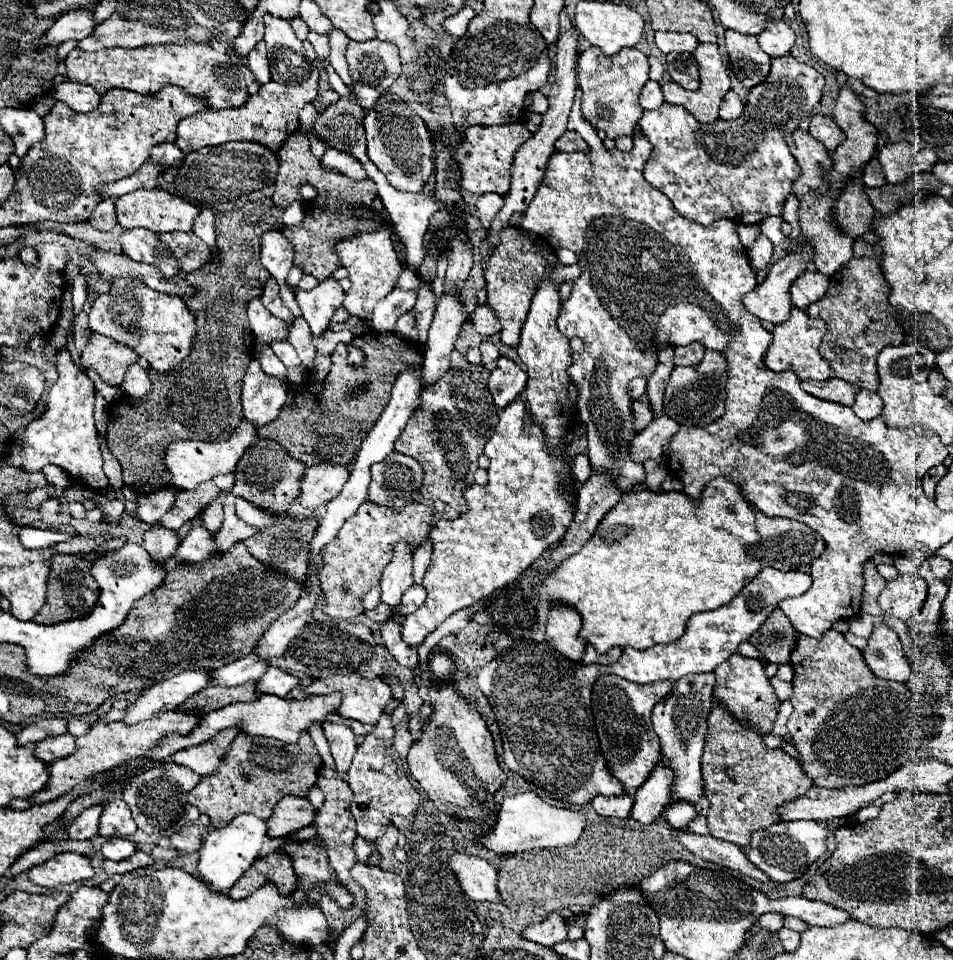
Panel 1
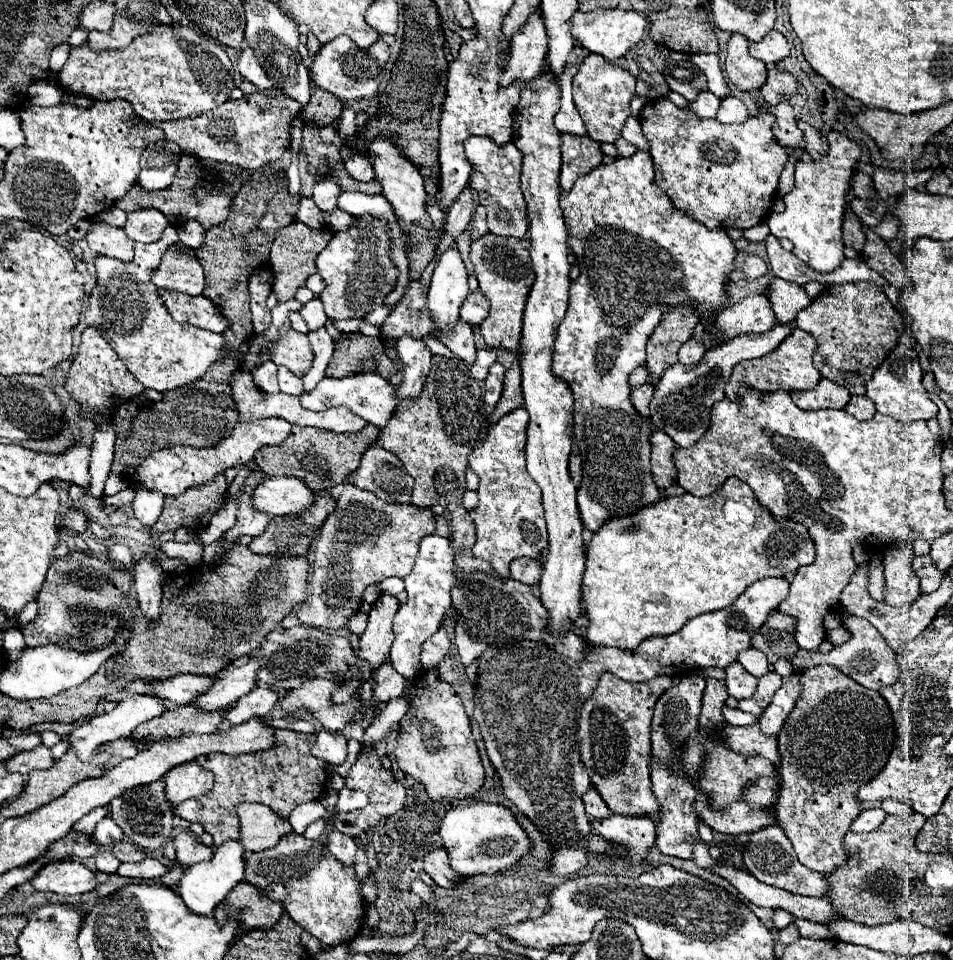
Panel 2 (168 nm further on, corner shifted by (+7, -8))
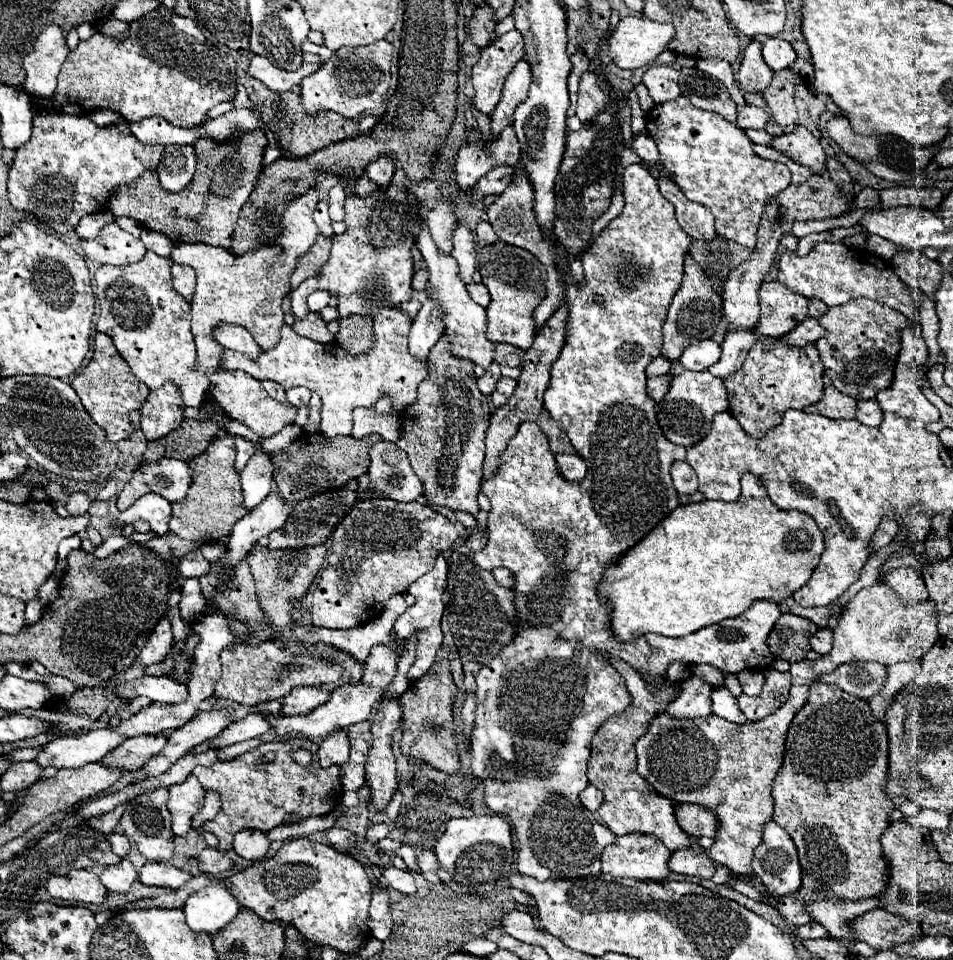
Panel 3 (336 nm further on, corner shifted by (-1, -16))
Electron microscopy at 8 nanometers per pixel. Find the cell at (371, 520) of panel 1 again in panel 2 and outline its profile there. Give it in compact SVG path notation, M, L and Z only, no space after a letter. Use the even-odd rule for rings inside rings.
M345 484L345 490L337 500L335 510L321 526L319 538L313 542L313 548L311 548L309 594L297 610L301 624L329 628L329 630L345 628L349 616L355 614L361 606L363 590L369 584L379 584L381 580L391 576L397 576L397 578L407 576L407 572L411 572L415 558L419 554L421 538L433 532L435 532L435 518L429 508L417 508L413 504L387 504L377 496L371 496L371 492L363 492L351 484Z

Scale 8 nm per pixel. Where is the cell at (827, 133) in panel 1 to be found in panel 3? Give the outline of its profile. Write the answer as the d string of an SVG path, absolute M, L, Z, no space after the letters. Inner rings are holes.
M803 126L793 128L789 134L775 136L769 146L795 160L797 164L807 166L813 174L825 172L825 150L821 148L819 140L813 138L813 134Z

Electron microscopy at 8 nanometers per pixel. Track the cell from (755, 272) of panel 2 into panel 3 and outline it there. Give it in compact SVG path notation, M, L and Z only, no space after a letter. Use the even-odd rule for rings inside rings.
M813 174L803 184L789 184L789 188L781 190L779 196L773 196L761 214L761 222L757 228L757 246L751 252L751 258L739 264L735 270L729 272L723 284L723 316L729 322L731 330L751 330L759 320L759 284L763 282L765 274L769 272L773 258L779 248L779 240L791 232L793 222L809 222L809 220L823 220L829 216L841 216L847 212L851 200L839 190L839 186L827 174Z

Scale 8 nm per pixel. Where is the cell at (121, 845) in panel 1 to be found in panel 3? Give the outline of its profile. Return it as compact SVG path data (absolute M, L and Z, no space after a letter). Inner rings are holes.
M125 858L115 866L105 866L99 872L99 880L103 882L103 886L109 892L117 892L117 894L125 894L129 892L131 884L137 880L137 872L133 868L133 864Z

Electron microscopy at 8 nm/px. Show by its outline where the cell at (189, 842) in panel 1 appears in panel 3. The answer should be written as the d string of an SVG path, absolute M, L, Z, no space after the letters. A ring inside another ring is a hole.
M205 848L199 856L199 872L217 876L217 874L227 872L231 868L233 868L233 860L215 848Z

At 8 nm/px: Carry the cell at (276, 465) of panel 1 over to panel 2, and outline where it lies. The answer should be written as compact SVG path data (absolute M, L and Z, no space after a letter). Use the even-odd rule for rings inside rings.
M253 468L251 474L247 476L247 480L245 480L241 492L237 494L239 496L237 498L237 522L223 536L225 538L225 550L233 542L237 542L239 536L245 536L245 534L251 536L251 538L259 536L267 528L267 524L271 522L271 518L273 518L271 514L267 514L267 512L255 512L255 508L253 508L253 492L263 482L261 476L263 476L263 472L259 468Z

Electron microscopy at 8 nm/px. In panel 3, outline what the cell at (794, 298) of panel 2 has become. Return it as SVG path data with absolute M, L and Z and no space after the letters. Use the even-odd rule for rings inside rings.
M779 280L759 286L759 306L761 316L755 324L755 332L763 336L785 336L807 316L807 298L791 292Z

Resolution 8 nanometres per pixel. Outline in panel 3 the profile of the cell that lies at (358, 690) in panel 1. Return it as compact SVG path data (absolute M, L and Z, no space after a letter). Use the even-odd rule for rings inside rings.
M293 688L289 692L289 696L283 698L281 702L281 712L285 716L297 716L297 714L307 714L311 712L315 706L323 704L329 700L329 694L323 692L321 688Z

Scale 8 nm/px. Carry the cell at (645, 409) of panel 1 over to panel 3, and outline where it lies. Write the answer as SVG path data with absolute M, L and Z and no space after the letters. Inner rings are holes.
M665 374L665 376L651 376L647 378L647 390L649 390L649 396L659 402L663 400L663 396L667 394L669 386L671 386L671 378L673 374Z

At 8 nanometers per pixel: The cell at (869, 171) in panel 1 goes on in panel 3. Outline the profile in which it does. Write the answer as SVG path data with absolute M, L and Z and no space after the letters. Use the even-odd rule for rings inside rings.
M861 188L859 194L855 196L855 206L861 208L861 210L875 210L875 208L879 208L881 200L879 200L877 190L873 190L873 188Z

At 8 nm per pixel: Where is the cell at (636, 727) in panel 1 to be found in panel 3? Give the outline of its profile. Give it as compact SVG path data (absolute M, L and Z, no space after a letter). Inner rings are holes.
M612 657L610 659L613 667L623 674L623 678L627 680L627 690L633 698L631 706L621 712L619 716L611 716L611 720L607 720L599 732L593 738L593 748L591 748L591 758L589 758L589 766L587 766L587 778L589 782L599 788L603 792L603 804L597 810L601 820L617 834L633 834L633 832L641 832L641 834L655 834L669 850L679 850L679 848L689 848L691 846L691 838L679 828L679 824L675 824L675 812L673 812L673 802L659 796L637 772L637 756L635 756L635 740L639 736L643 736L649 728L649 722L655 718L655 714L663 712L667 708L667 704L671 700L675 700L677 696L677 688L679 684L675 684L673 688L653 688L651 684L647 684L635 668L631 668L629 664L623 660Z

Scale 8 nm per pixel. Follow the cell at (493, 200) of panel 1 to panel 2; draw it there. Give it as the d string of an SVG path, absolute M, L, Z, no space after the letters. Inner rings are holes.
M475 206L473 210L473 226L471 226L471 240L479 240L483 234L487 234L487 212L483 206Z

